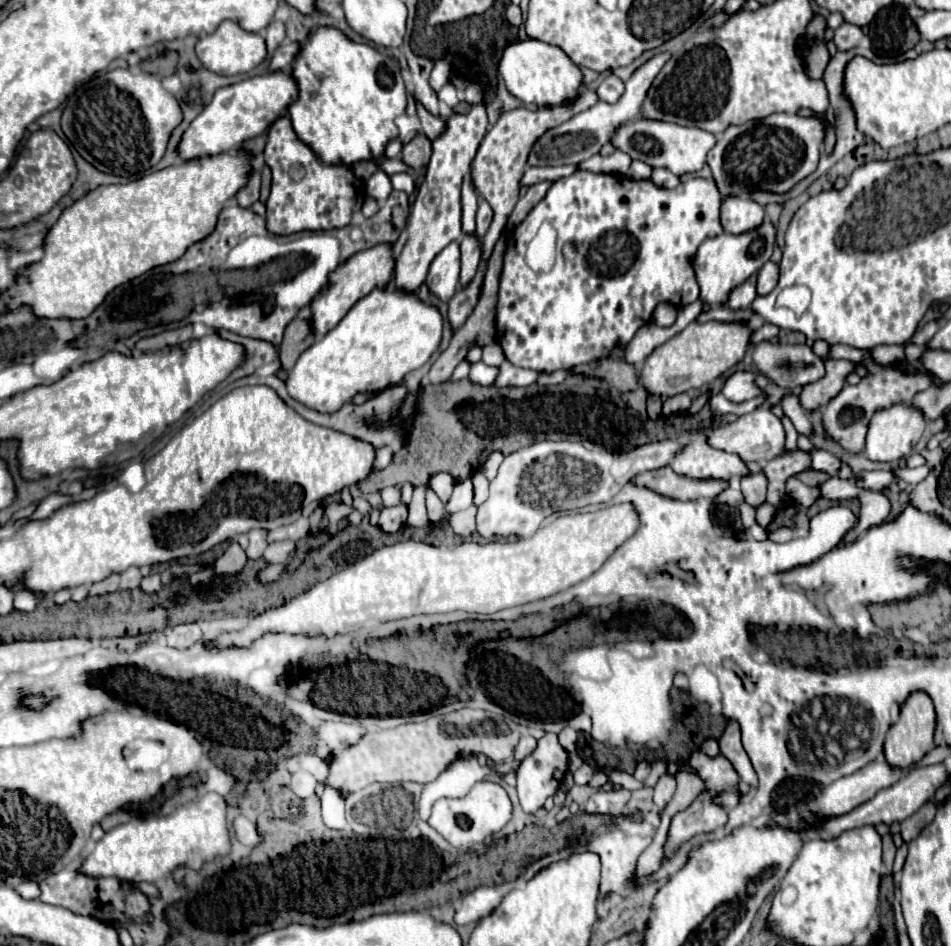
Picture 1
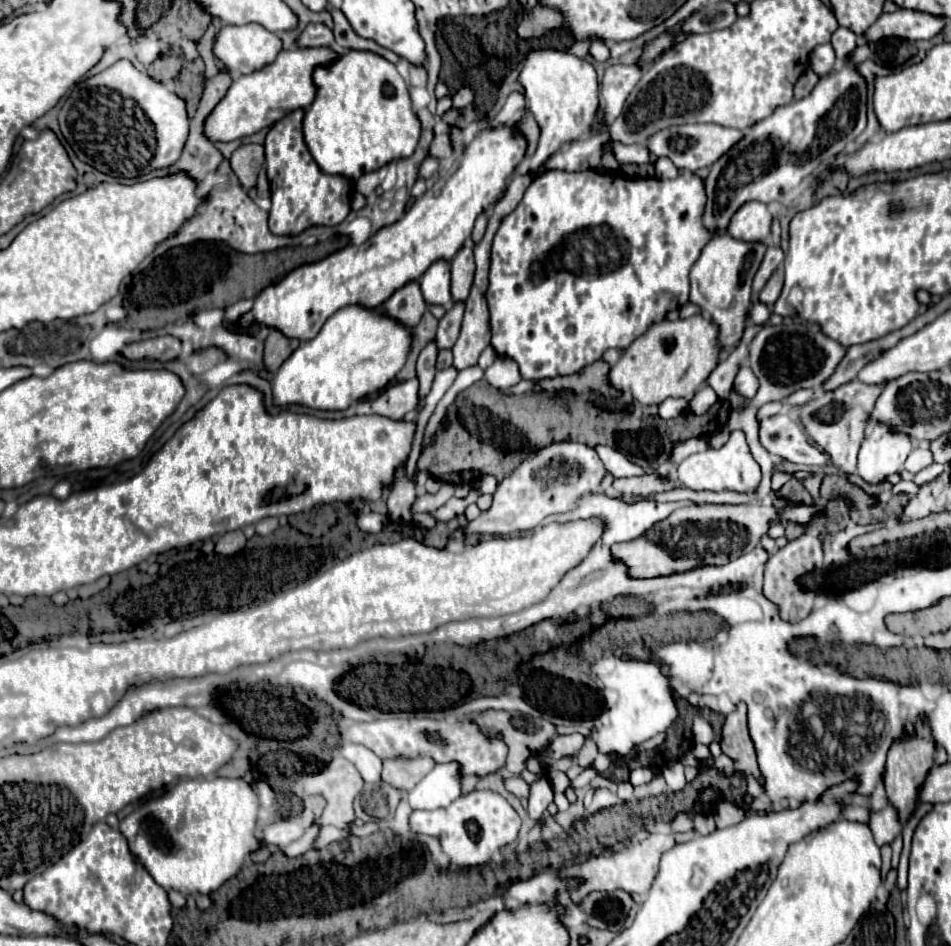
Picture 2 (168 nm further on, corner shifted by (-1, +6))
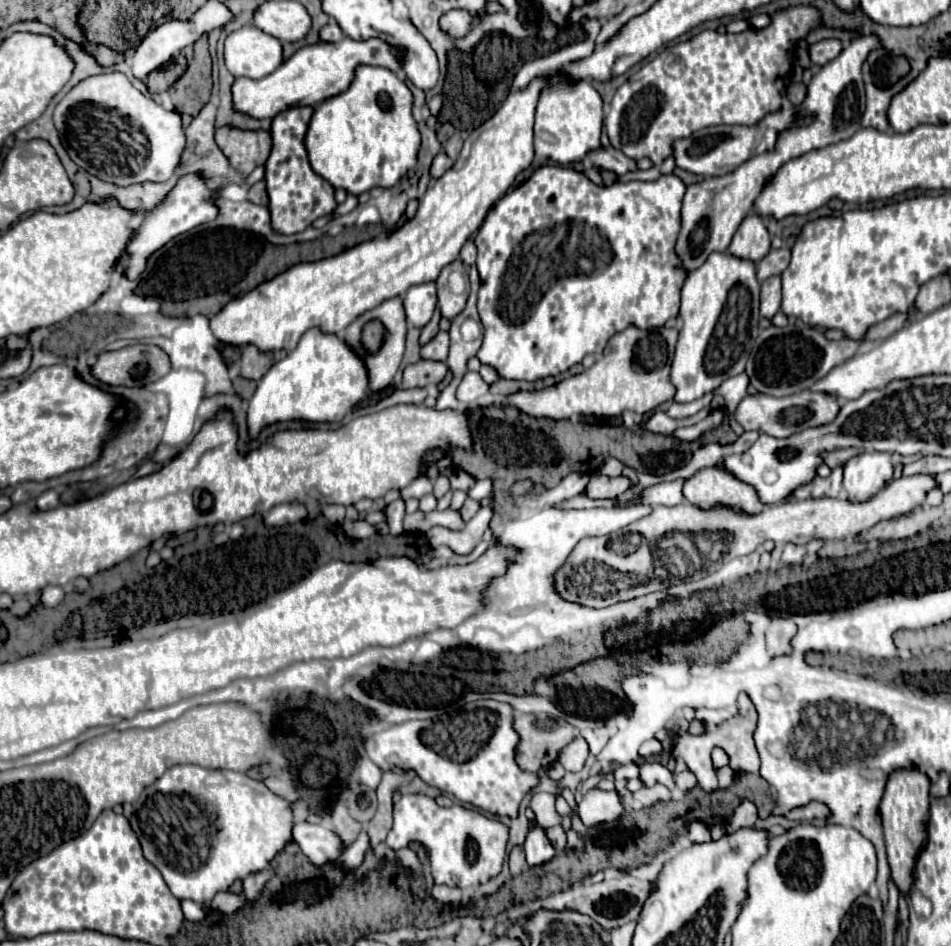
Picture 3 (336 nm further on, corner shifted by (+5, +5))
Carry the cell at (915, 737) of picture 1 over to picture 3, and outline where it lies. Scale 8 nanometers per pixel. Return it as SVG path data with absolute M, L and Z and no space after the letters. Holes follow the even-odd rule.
M900 769L894 771L888 779L882 803L880 803L880 819L884 827L888 863L892 869L892 879L900 893L908 895L914 883L914 865L920 851L926 845L926 825L930 811L930 779L918 769Z

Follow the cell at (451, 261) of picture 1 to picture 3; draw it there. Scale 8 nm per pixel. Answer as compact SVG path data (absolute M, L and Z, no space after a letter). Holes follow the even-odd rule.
M422 283L414 285L406 291L404 295L404 311L406 311L406 321L412 327L422 329L434 313L436 307L436 287L434 283ZM408 295L408 301L406 301Z

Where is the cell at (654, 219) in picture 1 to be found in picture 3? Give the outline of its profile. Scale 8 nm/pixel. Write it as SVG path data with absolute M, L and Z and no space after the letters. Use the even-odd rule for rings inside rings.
M544 165L534 171L534 175L522 183L520 187L510 189L502 199L494 203L488 211L484 223L480 225L474 245L478 249L478 273L480 273L480 291L478 291L478 313L484 325L484 341L478 351L478 359L484 365L490 365L498 371L504 379L522 379L522 381L536 381L548 375L558 375L570 369L572 365L580 363L584 355L600 355L602 347L606 347L608 339L624 331L628 325L638 329L662 327L670 317L678 315L680 309L680 289L686 279L684 271L680 269L678 255L674 255L674 243L680 231L680 205L686 185L676 175L662 175L658 181L628 181L628 183L612 183L608 187L600 187L592 183L584 173L572 167L558 167L558 165Z

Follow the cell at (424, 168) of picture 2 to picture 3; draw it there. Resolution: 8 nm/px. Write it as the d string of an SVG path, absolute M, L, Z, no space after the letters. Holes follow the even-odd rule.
M444 151L440 153L440 155L436 155L436 159L434 159L434 163L432 163L432 177L434 179L438 179L438 177L442 177L450 167L454 165L454 159L450 159Z

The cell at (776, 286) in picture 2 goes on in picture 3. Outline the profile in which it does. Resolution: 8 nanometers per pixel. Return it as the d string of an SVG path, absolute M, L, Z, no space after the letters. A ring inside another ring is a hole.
M770 277L762 283L762 295L760 295L760 313L766 319L772 319L780 311L780 277Z

